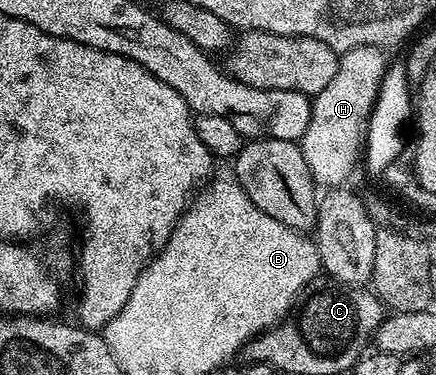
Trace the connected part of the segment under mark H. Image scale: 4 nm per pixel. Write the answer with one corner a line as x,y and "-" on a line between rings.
357,47
351,51
341,52
336,69
336,77
328,81
327,87
320,89
320,93
313,96
310,105
310,120
308,129
304,129
300,146
304,153
304,161
312,173
315,184
322,189
333,189
343,186
346,178
354,171
354,166
359,166
360,156
364,151
364,140
369,125
370,114
376,105
378,90
386,73
388,59
385,59
381,47

